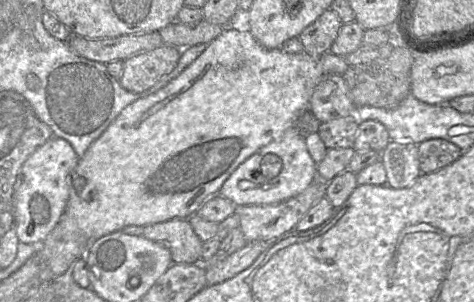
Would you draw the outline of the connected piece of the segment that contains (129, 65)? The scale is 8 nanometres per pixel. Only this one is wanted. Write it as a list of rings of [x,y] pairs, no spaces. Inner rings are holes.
[[[162,45],[125,59],[120,84],[132,93],[149,89],[176,67],[181,52],[178,47]]]

